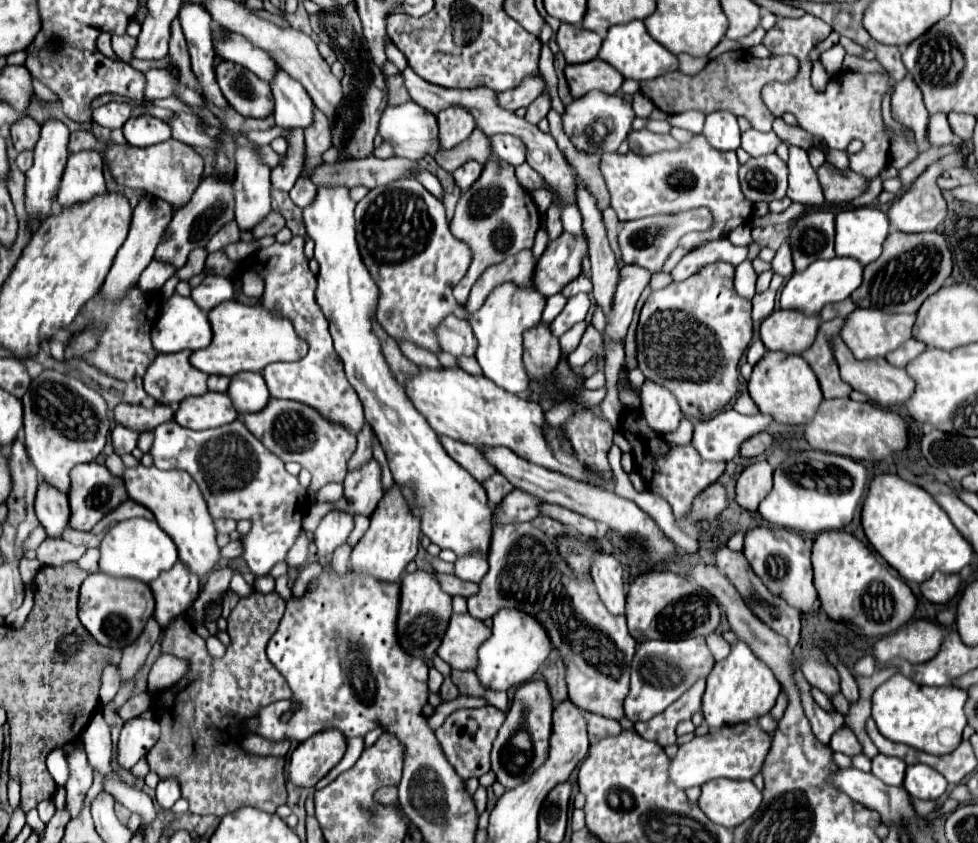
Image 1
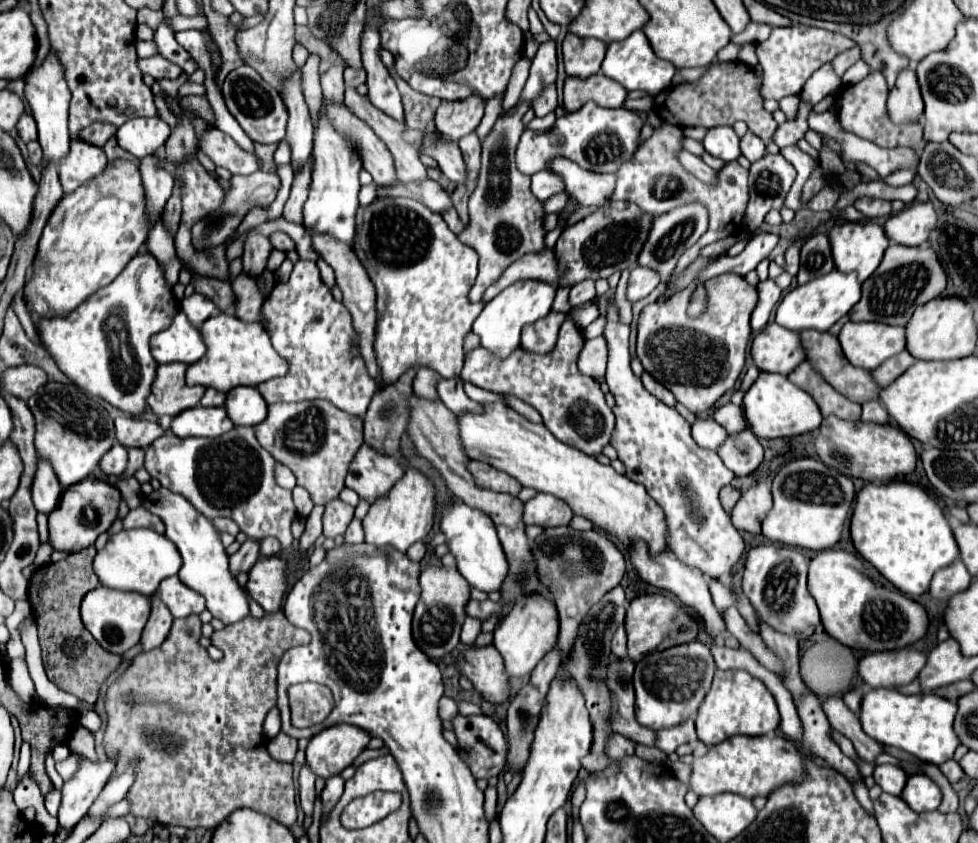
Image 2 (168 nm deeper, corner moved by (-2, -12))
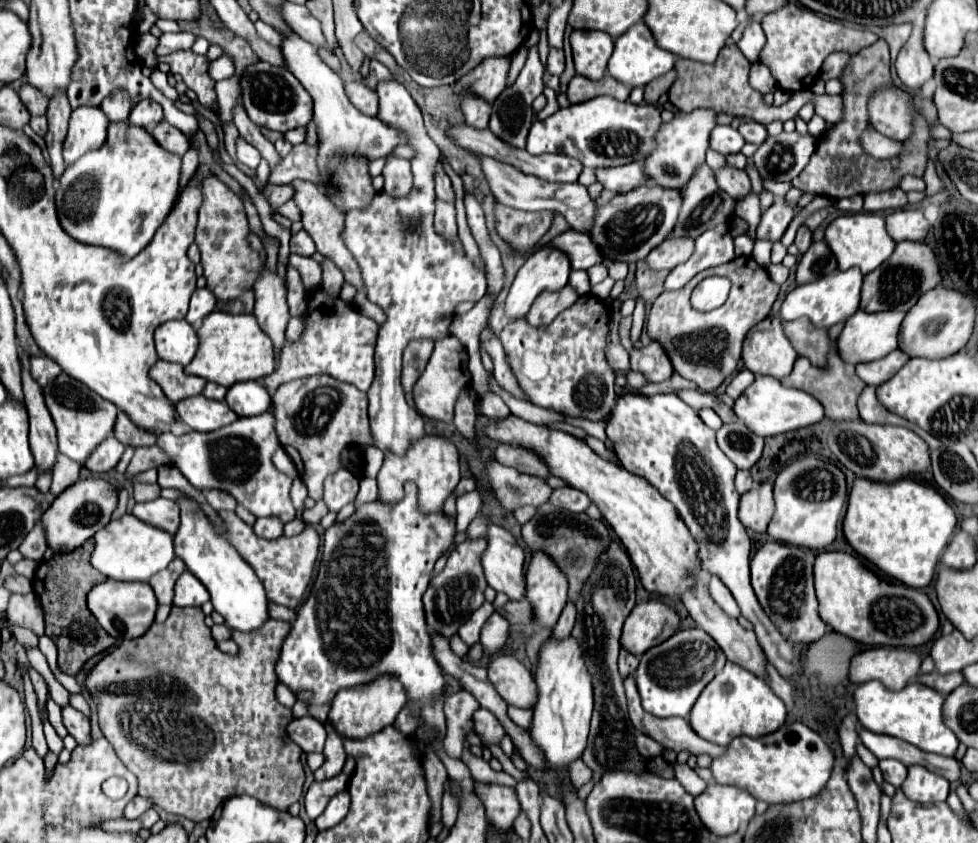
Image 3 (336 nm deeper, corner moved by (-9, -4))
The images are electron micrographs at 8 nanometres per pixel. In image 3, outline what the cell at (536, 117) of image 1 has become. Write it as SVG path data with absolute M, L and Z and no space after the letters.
M551 50L549 52L549 60L547 60L547 66L545 66L545 72L549 74L555 74L555 76L561 76L565 70L565 60L563 60L563 52L559 50Z

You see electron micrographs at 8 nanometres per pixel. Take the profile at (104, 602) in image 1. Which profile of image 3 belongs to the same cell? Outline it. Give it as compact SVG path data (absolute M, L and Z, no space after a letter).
M105 580L87 596L87 606L91 614L97 618L101 628L109 632L117 640L133 640L137 636L143 636L155 618L157 610L157 598L153 594L153 588L147 582L119 582L119 580Z

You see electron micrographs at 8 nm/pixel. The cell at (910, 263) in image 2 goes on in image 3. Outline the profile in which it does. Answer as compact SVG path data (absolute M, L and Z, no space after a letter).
M903 240L897 242L895 252L889 256L889 262L883 262L877 270L865 276L859 308L863 312L883 312L883 310L909 312L917 304L917 300L925 292L933 290L939 282L941 282L941 268L933 250L925 242Z

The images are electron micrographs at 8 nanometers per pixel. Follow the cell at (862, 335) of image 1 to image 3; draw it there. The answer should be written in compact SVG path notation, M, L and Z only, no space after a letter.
M857 310L857 314L853 314L849 318L849 322L845 322L845 328L837 338L841 360L845 360L849 364L861 364L861 362L879 360L879 358L887 356L889 352L893 352L897 348L897 334L899 334L899 326L901 326L903 318L905 318L905 314L901 314L897 310L875 312L875 314Z

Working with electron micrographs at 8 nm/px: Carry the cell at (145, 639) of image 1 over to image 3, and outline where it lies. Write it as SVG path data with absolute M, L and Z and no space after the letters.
M175 558L165 570L161 570L161 574L155 574L149 580L159 604L173 604L173 586L183 570L185 570L185 564L179 558Z

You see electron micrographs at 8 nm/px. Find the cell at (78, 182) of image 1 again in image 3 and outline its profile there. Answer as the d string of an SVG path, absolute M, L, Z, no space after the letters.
M83 106L81 110L73 110L63 146L65 164L71 166L87 152L99 150L107 140L107 126L109 120L105 120L105 114L101 114L99 108Z

